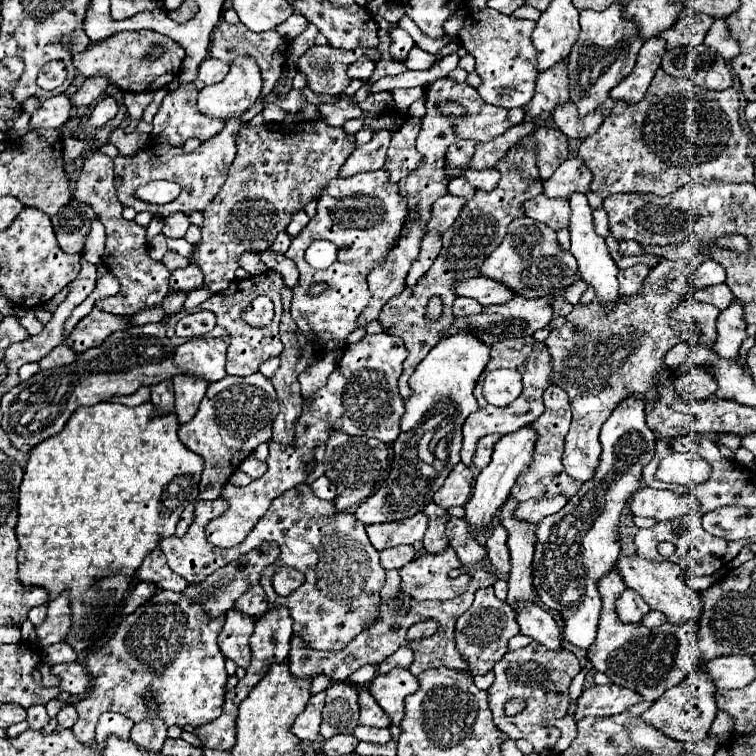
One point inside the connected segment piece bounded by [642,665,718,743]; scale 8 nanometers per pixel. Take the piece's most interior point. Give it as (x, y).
(684, 713)

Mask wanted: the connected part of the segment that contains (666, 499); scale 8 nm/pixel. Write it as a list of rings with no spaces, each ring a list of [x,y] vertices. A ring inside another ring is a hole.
[[[642,487],[630,501],[632,515],[652,517],[656,521],[668,521],[688,511],[698,511],[696,497],[682,497],[672,491],[660,491],[652,487]]]

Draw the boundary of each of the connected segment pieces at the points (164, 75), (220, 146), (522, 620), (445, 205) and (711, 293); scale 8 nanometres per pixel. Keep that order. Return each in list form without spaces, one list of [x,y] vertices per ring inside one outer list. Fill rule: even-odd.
[[[122,31],[122,33],[116,33],[96,45],[92,45],[84,53],[76,53],[74,67],[84,77],[108,75],[108,79],[122,91],[140,93],[140,91],[158,91],[164,85],[172,83],[172,79],[180,73],[182,59],[184,59],[184,49],[178,43],[174,43],[172,39],[168,39],[166,35],[160,35],[156,31]],[[154,45],[160,47],[162,53],[158,59],[148,61],[148,49]]]
[[[230,119],[224,127],[224,131],[208,141],[204,141],[198,149],[194,149],[192,153],[186,153],[182,147],[174,147],[168,143],[150,143],[146,145],[142,151],[126,157],[126,155],[118,155],[114,159],[114,175],[116,179],[122,179],[122,183],[116,187],[118,191],[118,201],[124,207],[132,207],[136,213],[140,211],[148,211],[156,217],[170,217],[174,213],[184,213],[190,215],[194,211],[204,211],[204,207],[218,195],[220,187],[224,185],[226,177],[228,177],[228,169],[236,157],[236,141],[234,141],[234,133],[242,127],[240,119]],[[156,179],[168,179],[174,181],[182,187],[180,195],[168,203],[168,205],[150,205],[150,203],[140,203],[138,199],[134,199],[132,191],[144,183],[156,181]]]
[[[528,603],[516,609],[516,623],[522,635],[536,639],[548,649],[560,649],[560,627],[552,619],[548,611],[544,611],[538,603]]]
[[[450,193],[436,199],[434,205],[432,205],[432,217],[428,221],[428,229],[436,229],[436,231],[444,233],[460,215],[460,209],[462,209],[464,203],[466,201],[462,197],[456,197],[456,195],[450,195]]]
[[[720,283],[720,285],[712,285],[712,287],[706,287],[706,289],[694,291],[694,299],[704,301],[704,303],[712,303],[712,305],[716,305],[718,309],[726,309],[736,297],[734,297],[734,293],[726,287],[726,283]]]

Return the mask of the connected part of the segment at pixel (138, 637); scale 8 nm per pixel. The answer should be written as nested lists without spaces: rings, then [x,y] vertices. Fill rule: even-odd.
[[[158,589],[156,595],[130,613],[116,635],[96,653],[88,655],[88,671],[94,687],[88,689],[82,701],[76,703],[78,721],[72,727],[82,743],[94,743],[94,727],[104,711],[116,711],[124,717],[140,722],[136,715],[148,712],[142,701],[144,687],[160,691],[160,717],[168,725],[206,725],[222,713],[224,705],[224,655],[216,643],[222,631],[224,615],[220,619],[204,619],[196,603],[188,603],[184,593]]]

